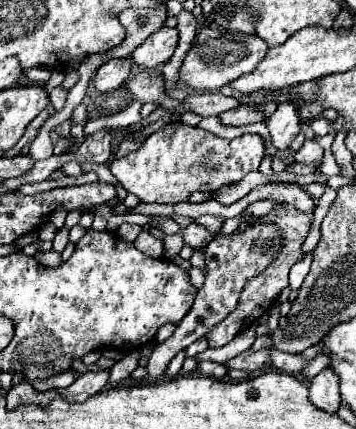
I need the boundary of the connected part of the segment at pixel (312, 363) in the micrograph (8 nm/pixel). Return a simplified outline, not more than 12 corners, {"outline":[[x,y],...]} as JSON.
{"outline":[[316,356],[302,368],[302,376],[312,380],[328,366],[328,356]]}

